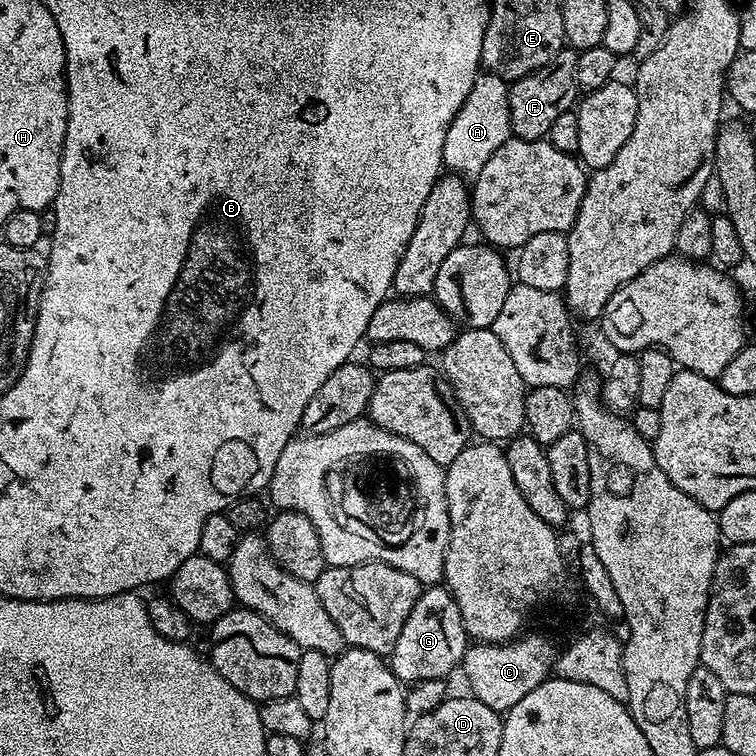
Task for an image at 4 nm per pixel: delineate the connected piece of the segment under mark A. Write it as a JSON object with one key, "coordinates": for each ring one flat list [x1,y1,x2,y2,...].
{"coordinates":[[491,74,477,75,462,110,450,122,444,139,444,168,449,173,465,178,475,178,490,162,490,154,498,150,512,136,510,126,510,98,508,97,509,81]]}

